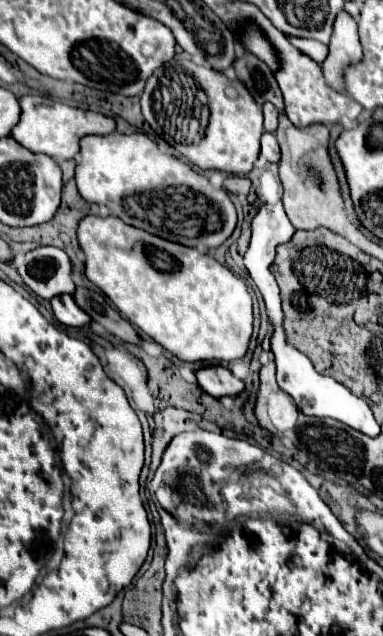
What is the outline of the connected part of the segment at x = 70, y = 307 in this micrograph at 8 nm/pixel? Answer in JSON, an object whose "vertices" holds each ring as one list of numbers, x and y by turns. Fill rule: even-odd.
{"vertices":[[71,294,55,296,51,300,51,306,53,306,55,318,65,326,87,326,91,322,91,316,77,306]]}

